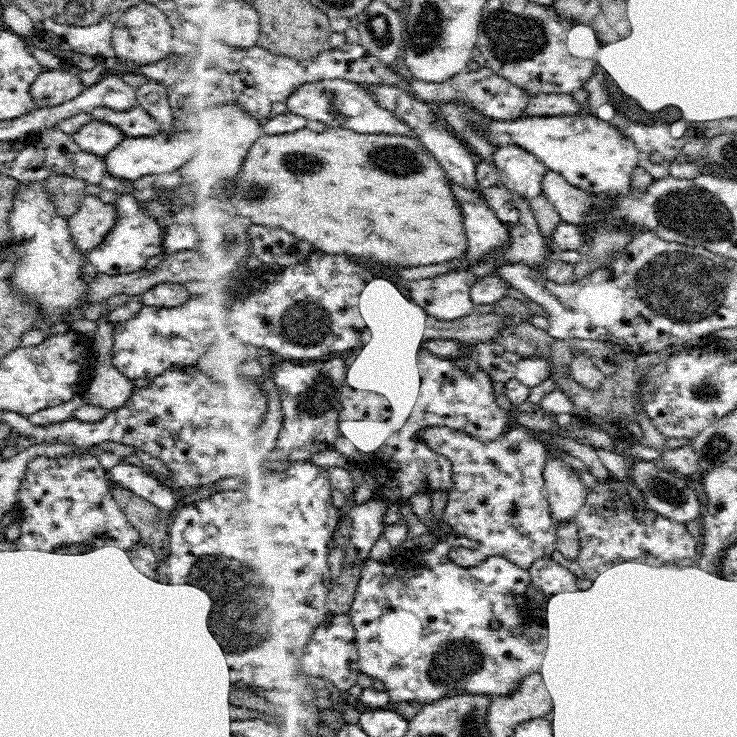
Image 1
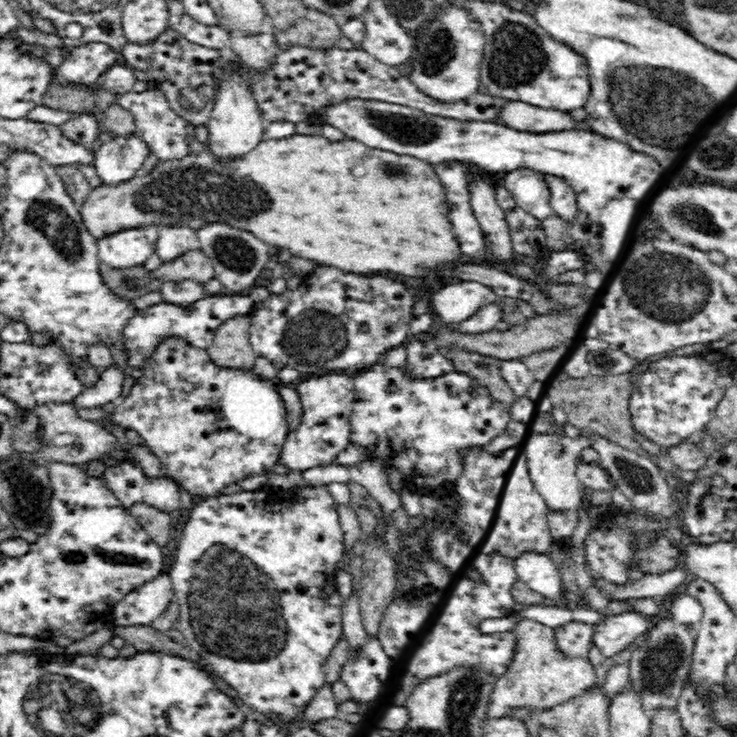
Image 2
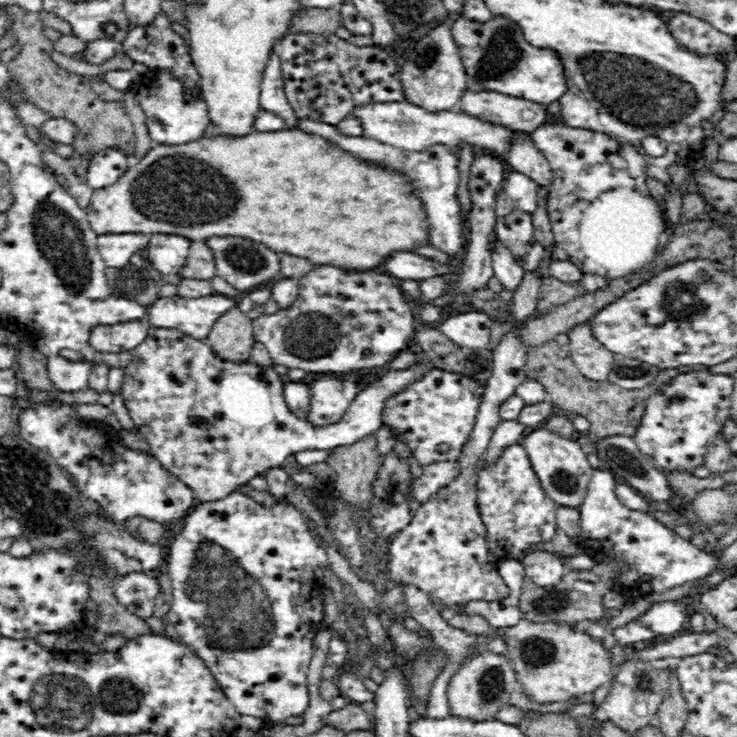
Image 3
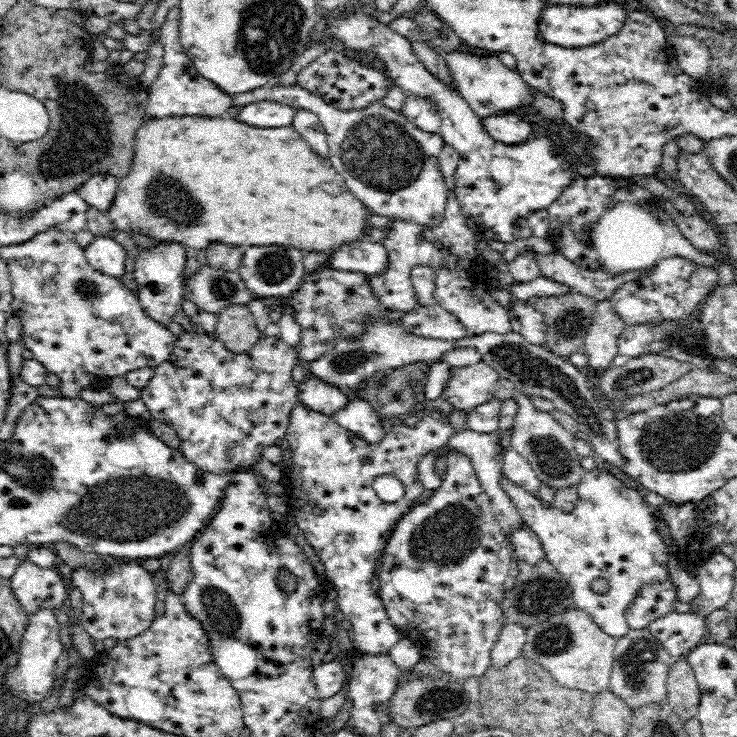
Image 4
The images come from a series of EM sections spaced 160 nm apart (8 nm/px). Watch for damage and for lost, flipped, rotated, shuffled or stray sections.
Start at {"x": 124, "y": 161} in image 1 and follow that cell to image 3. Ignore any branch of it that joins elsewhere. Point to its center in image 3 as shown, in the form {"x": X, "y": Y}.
{"x": 107, "y": 168}

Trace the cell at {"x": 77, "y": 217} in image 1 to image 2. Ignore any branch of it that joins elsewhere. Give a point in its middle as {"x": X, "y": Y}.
{"x": 353, "y": 208}

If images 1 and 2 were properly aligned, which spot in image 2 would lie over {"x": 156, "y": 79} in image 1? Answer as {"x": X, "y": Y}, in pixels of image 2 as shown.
{"x": 157, "y": 72}

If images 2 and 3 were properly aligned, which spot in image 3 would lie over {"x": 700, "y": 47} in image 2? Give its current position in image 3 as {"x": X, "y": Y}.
{"x": 682, "y": 36}

